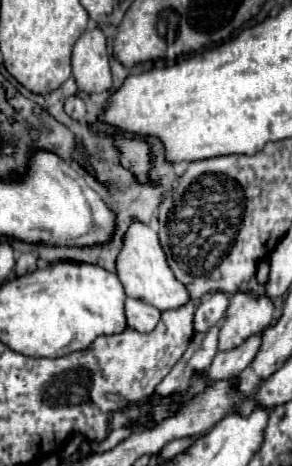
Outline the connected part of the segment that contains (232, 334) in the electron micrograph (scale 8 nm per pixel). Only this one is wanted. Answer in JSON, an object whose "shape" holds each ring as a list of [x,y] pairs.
{"shape":[[[238,291],[230,297],[222,327],[220,327],[220,351],[238,347],[244,339],[264,331],[274,315],[274,303],[266,295],[254,291]]]}

